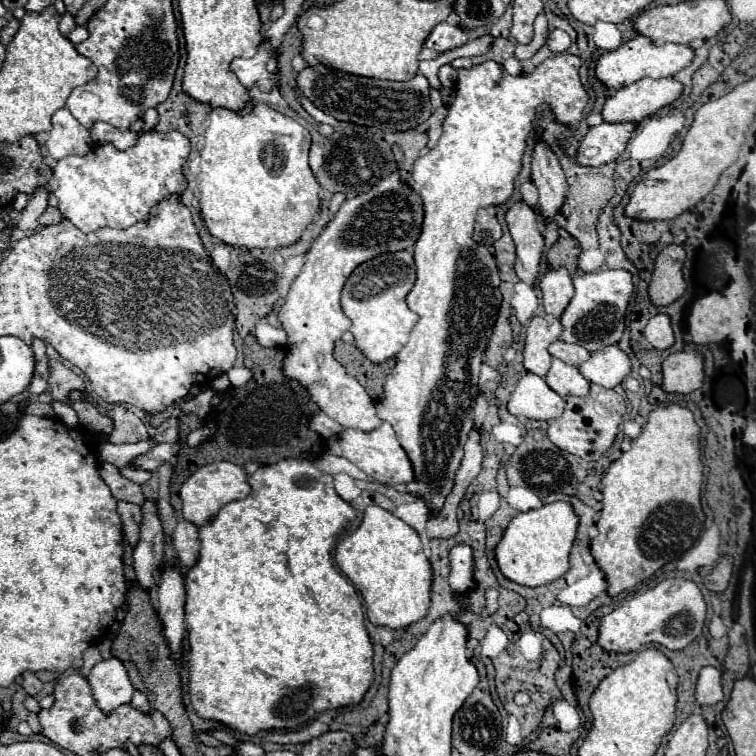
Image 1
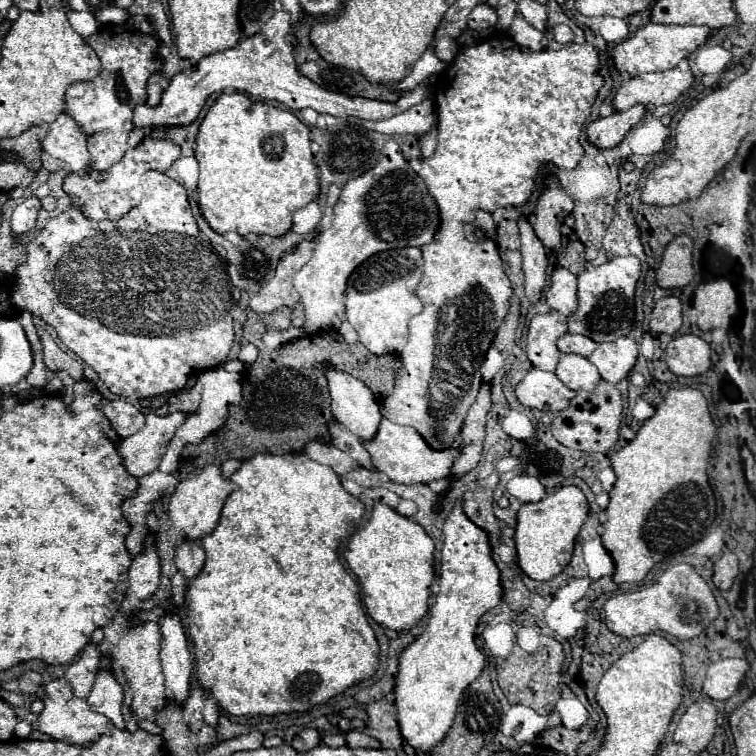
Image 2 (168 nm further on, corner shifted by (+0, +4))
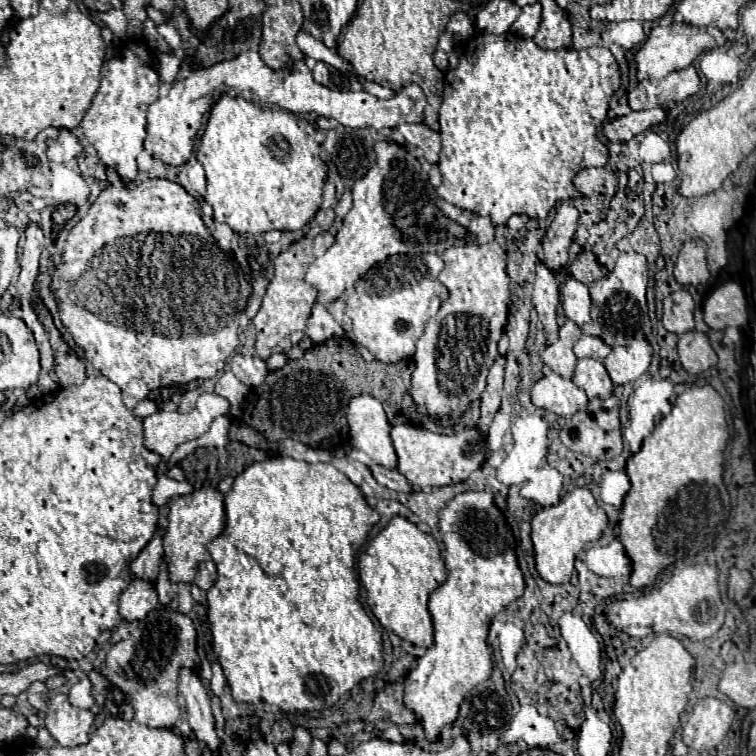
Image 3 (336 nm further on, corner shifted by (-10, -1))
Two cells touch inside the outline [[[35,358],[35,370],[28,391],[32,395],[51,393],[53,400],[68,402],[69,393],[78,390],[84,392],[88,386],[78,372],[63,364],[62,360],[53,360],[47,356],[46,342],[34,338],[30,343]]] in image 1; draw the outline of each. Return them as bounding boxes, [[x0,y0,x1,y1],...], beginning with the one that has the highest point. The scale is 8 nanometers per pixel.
[[28,338,50,396],[48,360,88,402]]

